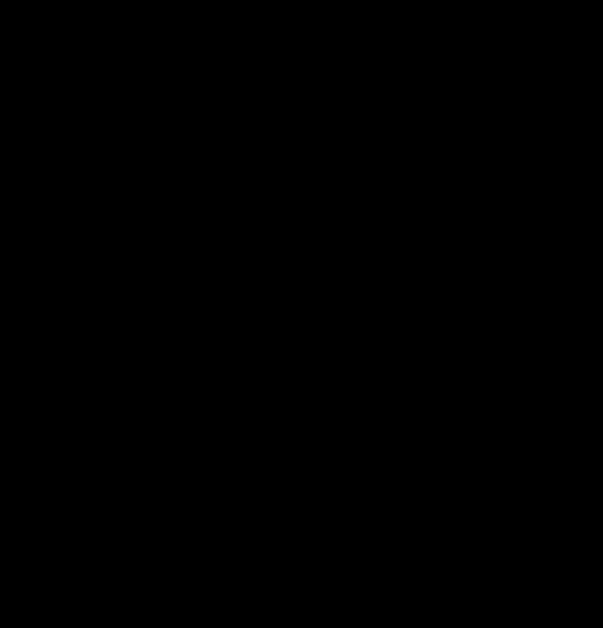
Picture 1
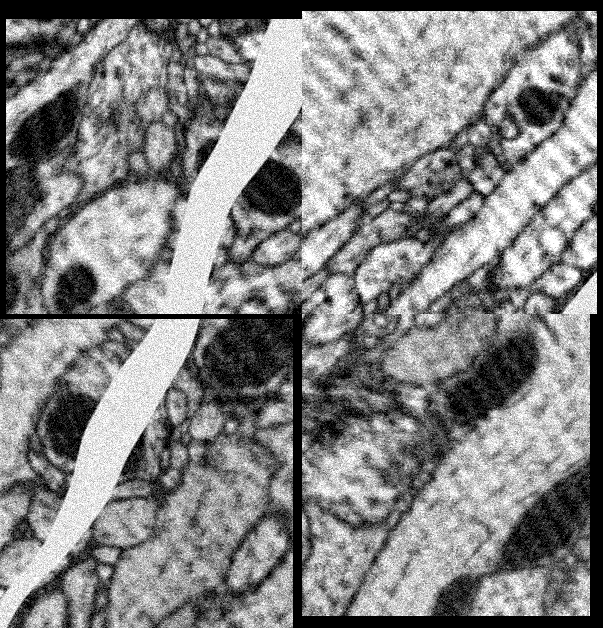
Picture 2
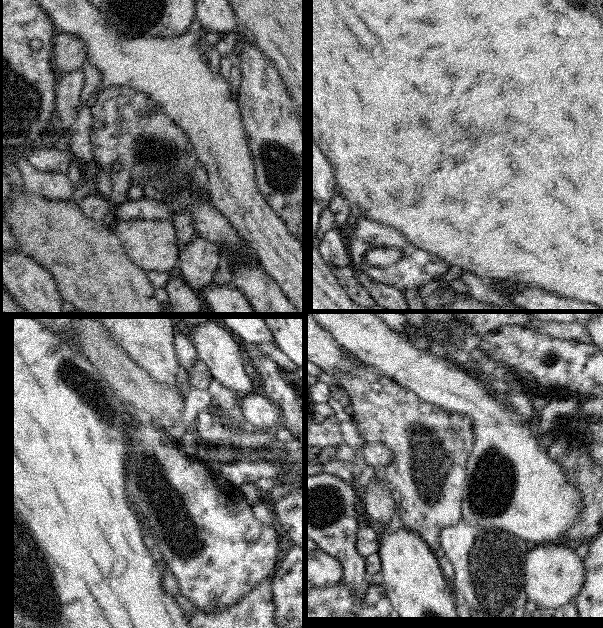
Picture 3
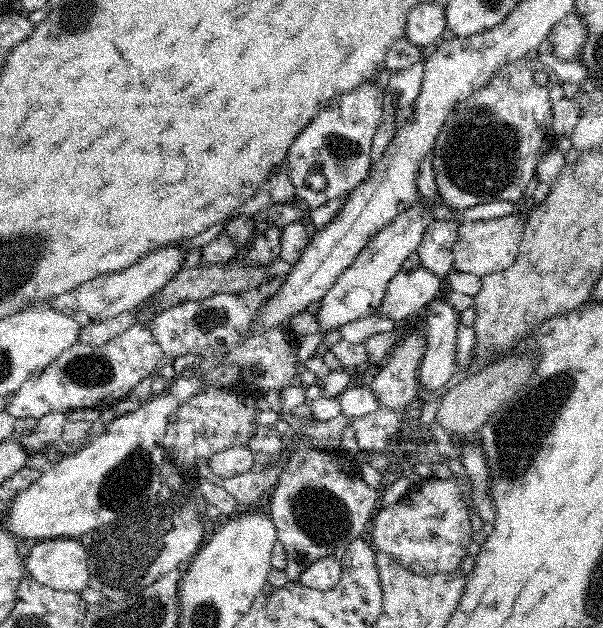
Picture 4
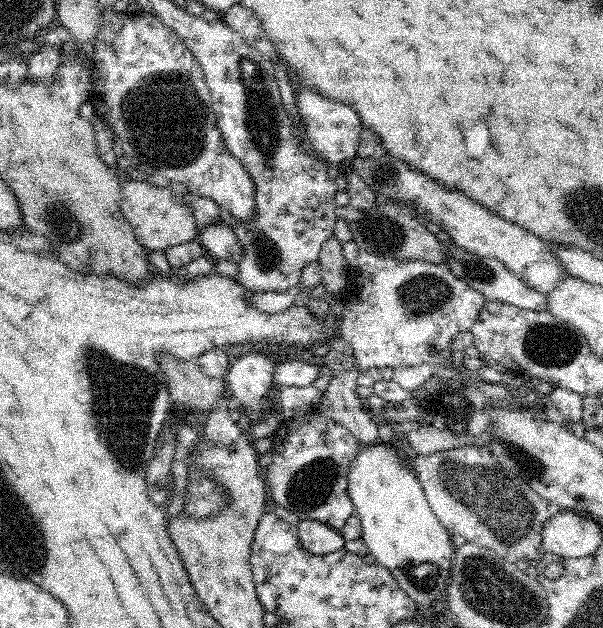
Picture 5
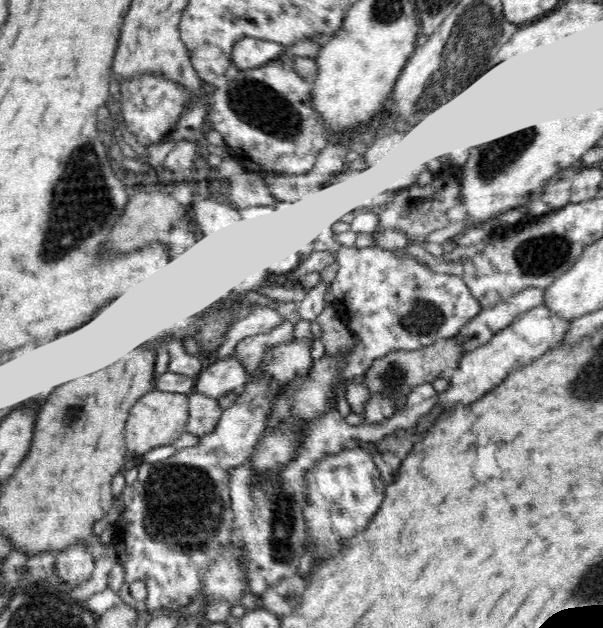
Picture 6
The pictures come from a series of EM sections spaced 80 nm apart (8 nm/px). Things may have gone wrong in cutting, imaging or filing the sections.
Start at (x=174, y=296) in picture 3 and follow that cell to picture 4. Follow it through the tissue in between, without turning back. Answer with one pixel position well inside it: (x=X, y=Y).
(x=438, y=366)

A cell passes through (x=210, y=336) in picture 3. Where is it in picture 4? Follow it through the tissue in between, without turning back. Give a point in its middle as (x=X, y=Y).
(x=395, y=387)

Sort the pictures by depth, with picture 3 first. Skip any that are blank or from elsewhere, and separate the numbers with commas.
3, 2, 4, 6, 5

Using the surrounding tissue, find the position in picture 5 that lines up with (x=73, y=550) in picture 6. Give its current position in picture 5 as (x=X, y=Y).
(x=47, y=94)

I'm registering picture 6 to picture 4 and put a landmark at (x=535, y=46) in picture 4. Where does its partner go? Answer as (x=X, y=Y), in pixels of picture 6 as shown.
(x=147, y=617)

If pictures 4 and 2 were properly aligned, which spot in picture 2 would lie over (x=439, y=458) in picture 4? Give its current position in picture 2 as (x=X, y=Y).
(x=370, y=403)

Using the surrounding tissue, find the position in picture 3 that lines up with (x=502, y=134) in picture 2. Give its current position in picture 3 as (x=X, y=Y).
(x=320, y=204)

